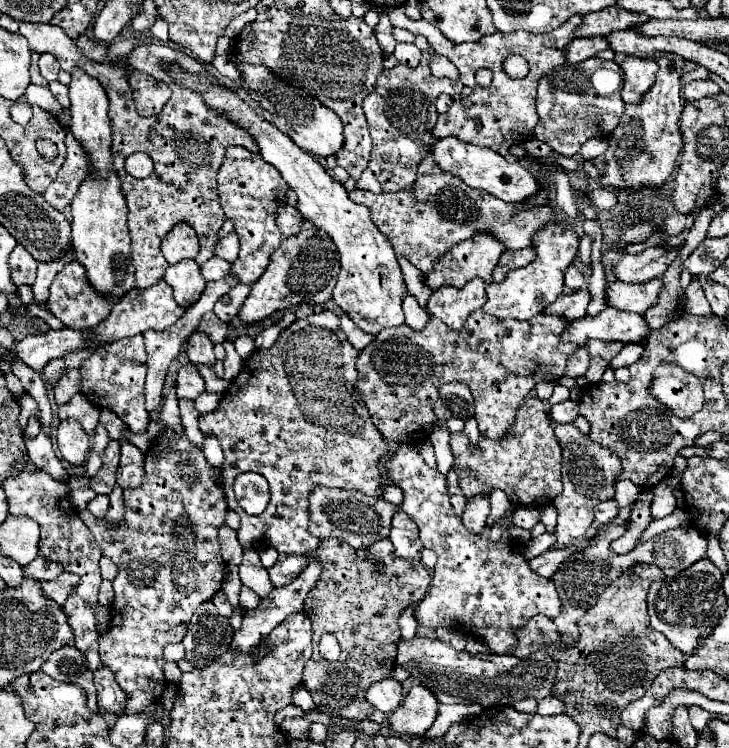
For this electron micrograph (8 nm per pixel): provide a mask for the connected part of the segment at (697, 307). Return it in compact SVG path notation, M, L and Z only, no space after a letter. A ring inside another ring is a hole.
M693 280L687 288L685 288L685 312L689 314L711 314L711 308L709 308L709 302L703 294L703 288L697 280Z

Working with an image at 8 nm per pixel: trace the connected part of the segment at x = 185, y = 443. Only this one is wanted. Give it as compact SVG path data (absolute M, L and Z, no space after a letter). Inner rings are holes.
M175 386L169 388L169 394L163 398L159 420L163 424L163 434L157 438L157 450L155 444L147 452L145 458L145 480L141 488L125 490L125 520L119 528L111 528L105 524L103 518L91 516L91 512L81 512L81 522L93 532L97 544L101 546L103 556L109 556L115 566L119 568L117 578L113 580L115 588L115 600L111 610L111 628L107 634L99 638L99 654L107 668L117 678L117 684L123 692L127 692L127 714L139 714L147 706L157 704L165 690L167 680L163 672L163 648L171 642L181 642L187 624L195 612L195 608L207 600L213 598L215 592L221 590L225 564L219 554L219 542L217 542L217 528L225 524L227 514L227 500L225 492L219 484L221 470L207 464L203 450L195 446L181 424L179 404L175 396Z

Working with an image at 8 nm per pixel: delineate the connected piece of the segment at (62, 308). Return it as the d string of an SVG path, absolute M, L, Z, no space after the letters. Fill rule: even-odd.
M73 260L71 264L67 264L53 280L51 284L51 294L49 294L49 308L51 312L71 330L77 330L77 332L85 332L93 326L97 326L99 322L103 322L109 314L111 314L111 308L113 308L113 298L111 296L101 296L93 286L91 282L87 280L87 272L83 268L81 262Z

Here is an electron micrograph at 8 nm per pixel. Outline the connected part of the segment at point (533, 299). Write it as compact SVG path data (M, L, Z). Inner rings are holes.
M555 222L547 224L549 228L539 230L533 240L533 248L537 250L537 258L517 270L511 270L501 284L489 284L487 286L487 302L483 310L487 314L493 314L499 320L529 320L537 314L541 314L549 304L553 304L561 294L563 294L563 274L571 266L577 248L579 248L579 238L573 226Z

